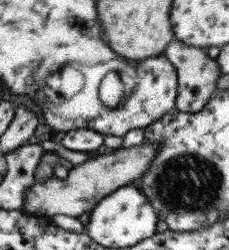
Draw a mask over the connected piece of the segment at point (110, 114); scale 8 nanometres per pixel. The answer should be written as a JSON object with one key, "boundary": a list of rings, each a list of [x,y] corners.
{"boundary":[[[165,54],[149,57],[145,60],[133,62],[133,68],[137,68],[137,84],[126,97],[123,97],[121,106],[107,108],[99,106],[97,110],[89,110],[89,116],[85,118],[73,118],[65,120],[55,114],[51,118],[51,124],[55,130],[70,131],[80,128],[88,128],[99,132],[104,136],[124,136],[134,128],[144,128],[161,120],[165,114],[169,114],[175,107],[178,89],[176,68],[165,57]]]}

